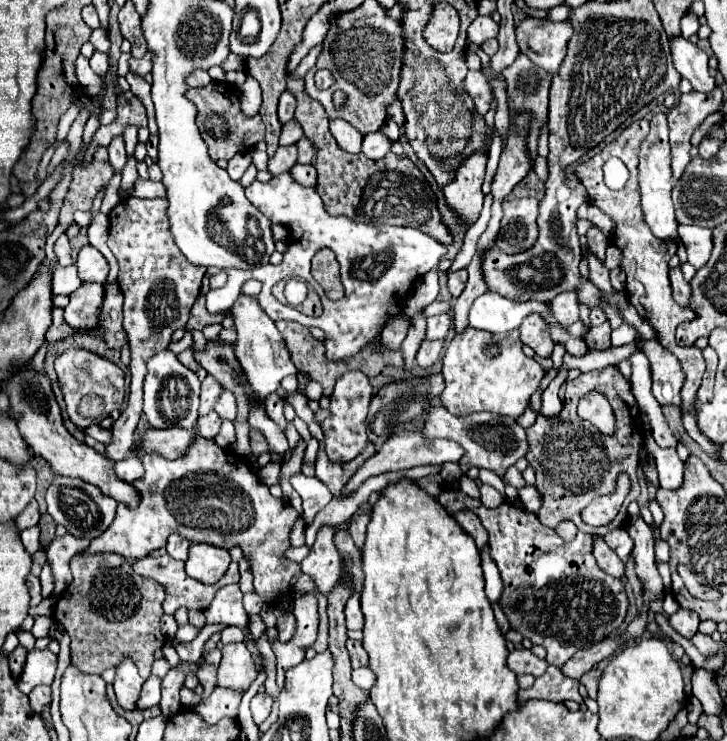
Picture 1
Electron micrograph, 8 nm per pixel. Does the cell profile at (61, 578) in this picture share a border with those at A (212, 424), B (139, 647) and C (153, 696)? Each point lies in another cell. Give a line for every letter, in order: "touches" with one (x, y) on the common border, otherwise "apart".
A: apart
B: touches (70, 572)
C: apart

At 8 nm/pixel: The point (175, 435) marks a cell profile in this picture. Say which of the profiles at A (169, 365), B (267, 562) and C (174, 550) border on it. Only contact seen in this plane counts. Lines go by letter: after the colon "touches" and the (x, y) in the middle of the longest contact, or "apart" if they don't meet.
A: touches (171, 426)
B: touches (169, 458)
C: apart

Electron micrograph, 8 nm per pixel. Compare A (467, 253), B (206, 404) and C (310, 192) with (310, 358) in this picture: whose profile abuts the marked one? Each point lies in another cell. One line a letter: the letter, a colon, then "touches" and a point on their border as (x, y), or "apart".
A: apart
B: apart
C: touches (332, 359)

